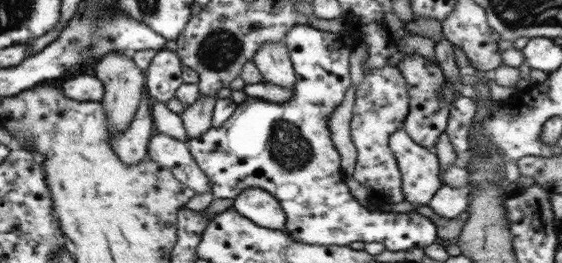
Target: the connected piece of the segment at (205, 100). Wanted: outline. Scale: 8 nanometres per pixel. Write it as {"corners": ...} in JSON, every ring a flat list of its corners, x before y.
{"corners":[[201,94,193,105,186,107,180,114,187,138,199,138,212,127,215,103,216,96]]}

